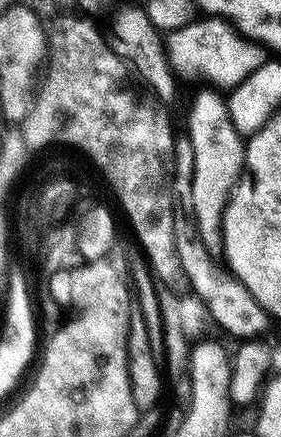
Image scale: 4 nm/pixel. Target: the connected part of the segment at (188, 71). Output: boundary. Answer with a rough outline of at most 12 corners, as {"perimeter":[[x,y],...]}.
{"perimeter":[[218,16],[165,38],[176,75],[240,86],[264,49]]}

